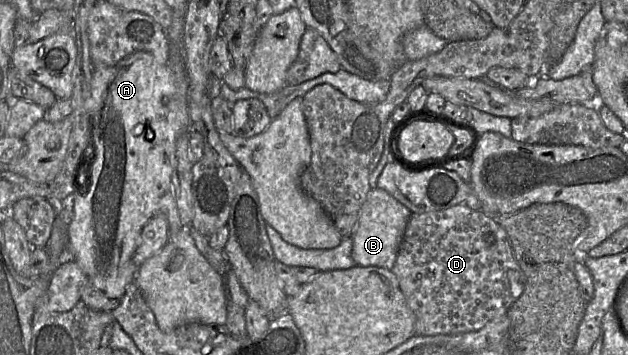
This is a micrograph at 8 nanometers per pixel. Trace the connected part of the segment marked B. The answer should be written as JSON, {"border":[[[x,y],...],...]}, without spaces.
{"border":[[[370,189],[363,203],[357,226],[351,235],[353,247],[351,256],[358,266],[376,266],[391,270],[403,239],[407,222],[412,212],[387,191]]]}

